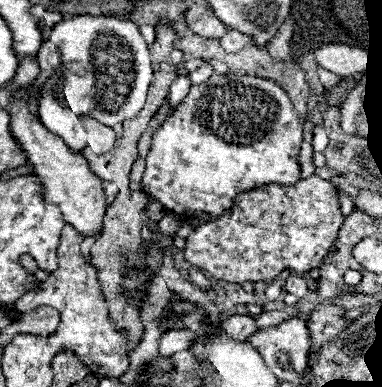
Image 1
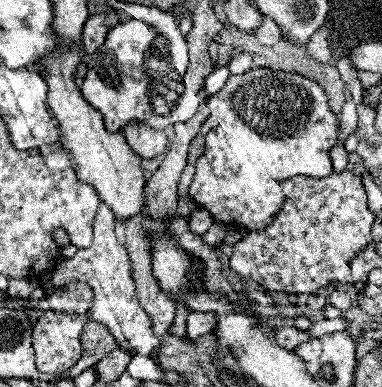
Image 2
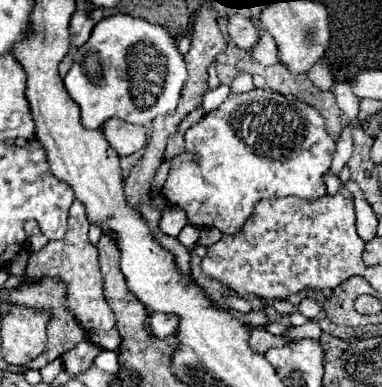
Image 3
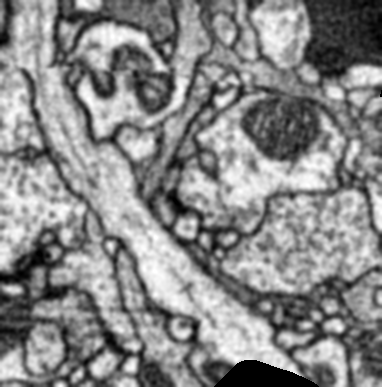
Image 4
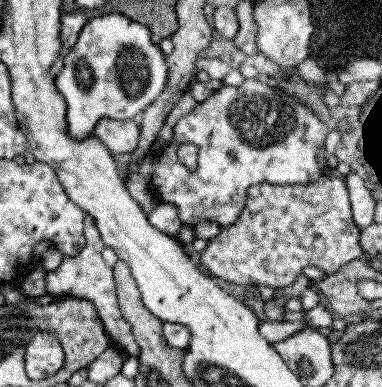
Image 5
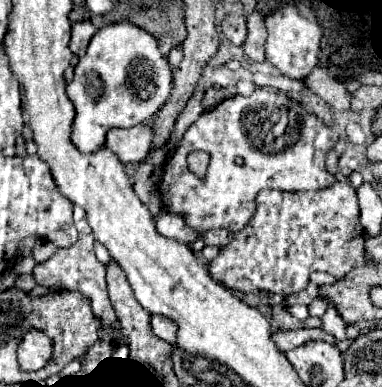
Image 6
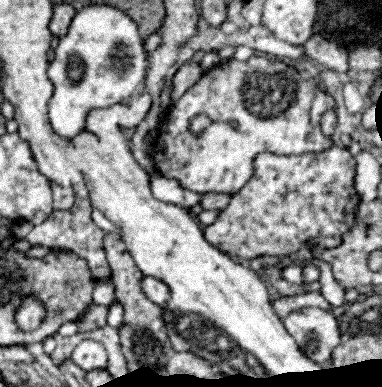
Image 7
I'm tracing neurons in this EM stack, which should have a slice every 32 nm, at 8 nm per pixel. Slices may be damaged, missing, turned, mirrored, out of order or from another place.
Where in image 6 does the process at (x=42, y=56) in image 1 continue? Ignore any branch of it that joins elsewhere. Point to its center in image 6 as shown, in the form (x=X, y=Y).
(x=83, y=32)

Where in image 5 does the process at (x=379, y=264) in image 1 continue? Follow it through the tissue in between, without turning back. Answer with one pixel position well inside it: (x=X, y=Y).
(x=284, y=229)

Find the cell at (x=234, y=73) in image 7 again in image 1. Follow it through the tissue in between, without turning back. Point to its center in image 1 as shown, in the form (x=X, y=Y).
(x=237, y=132)

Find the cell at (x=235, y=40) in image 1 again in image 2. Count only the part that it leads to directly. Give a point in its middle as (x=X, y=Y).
(x=269, y=33)

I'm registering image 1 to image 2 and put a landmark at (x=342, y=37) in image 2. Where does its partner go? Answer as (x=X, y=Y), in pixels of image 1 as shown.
(x=304, y=41)

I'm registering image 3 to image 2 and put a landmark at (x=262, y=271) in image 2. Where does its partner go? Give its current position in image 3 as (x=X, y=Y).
(x=233, y=273)

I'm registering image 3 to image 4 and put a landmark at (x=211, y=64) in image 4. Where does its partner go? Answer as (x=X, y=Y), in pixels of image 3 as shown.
(x=225, y=66)

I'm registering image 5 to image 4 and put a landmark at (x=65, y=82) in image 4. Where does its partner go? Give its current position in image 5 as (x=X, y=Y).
(x=45, y=74)

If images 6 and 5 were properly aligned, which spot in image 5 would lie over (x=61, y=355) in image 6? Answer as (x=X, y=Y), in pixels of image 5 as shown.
(x=70, y=362)

